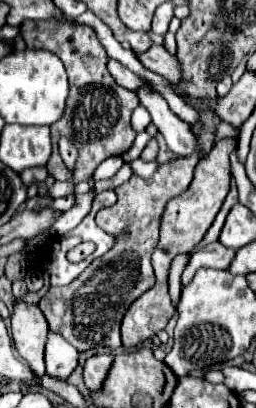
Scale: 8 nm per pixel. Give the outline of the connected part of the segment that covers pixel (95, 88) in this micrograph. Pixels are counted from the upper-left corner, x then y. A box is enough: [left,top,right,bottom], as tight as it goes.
[21,19,139,181]

